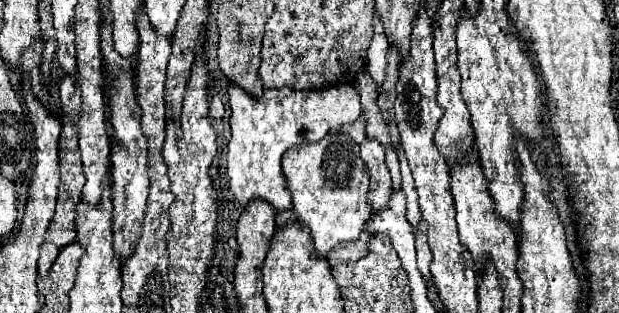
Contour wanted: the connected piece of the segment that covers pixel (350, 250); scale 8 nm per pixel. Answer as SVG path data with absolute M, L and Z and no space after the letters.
M363 232L359 236L359 240L353 240L349 244L339 244L335 246L329 254L327 254L327 260L331 266L337 266L341 262L347 262L347 260L359 260L359 256L365 256L367 254L367 242L369 242L369 232Z

